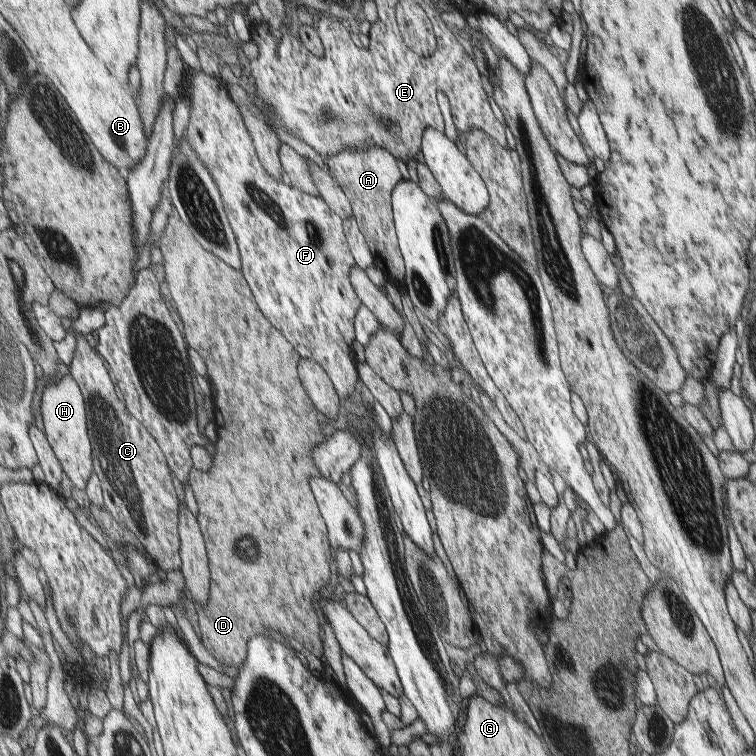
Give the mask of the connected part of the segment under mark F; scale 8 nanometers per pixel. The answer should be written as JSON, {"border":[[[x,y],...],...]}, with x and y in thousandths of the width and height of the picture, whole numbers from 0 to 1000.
{"border":[[[269,93],[255,99],[251,106],[251,157],[245,173],[247,188],[253,188],[292,254],[292,265],[300,275],[300,288],[316,325],[321,368],[353,426],[389,456],[398,475],[426,483],[448,528],[459,528],[467,516],[472,516],[472,497],[459,455],[467,450],[464,423],[475,407],[475,393],[463,374],[462,364],[471,351],[451,307],[451,288],[426,261],[409,259],[394,249],[358,235],[340,212],[332,180],[321,164],[319,144],[296,106],[282,103]]]}

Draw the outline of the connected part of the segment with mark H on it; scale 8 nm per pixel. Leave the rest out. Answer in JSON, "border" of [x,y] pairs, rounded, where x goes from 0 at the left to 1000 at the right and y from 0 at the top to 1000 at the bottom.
{"border":[[[86,496],[77,508],[69,511],[67,516],[60,519],[54,529],[60,574],[97,643],[114,651],[115,640],[124,626],[124,587],[122,582],[118,582],[118,574],[115,574],[118,542],[112,542],[112,540],[118,540],[118,537],[112,537],[108,512],[97,496]]]}

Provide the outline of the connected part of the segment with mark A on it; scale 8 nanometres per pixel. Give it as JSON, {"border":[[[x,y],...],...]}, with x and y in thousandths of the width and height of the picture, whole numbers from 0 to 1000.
{"border":[[[491,193],[491,196],[456,197],[438,206],[431,206],[430,214],[437,231],[446,239],[451,251],[463,267],[466,286],[480,310],[485,325],[496,331],[507,341],[515,368],[525,370],[530,381],[533,368],[533,349],[525,331],[526,315],[521,304],[521,291],[516,276],[517,253],[528,242],[528,225],[522,208],[509,196]]]}

